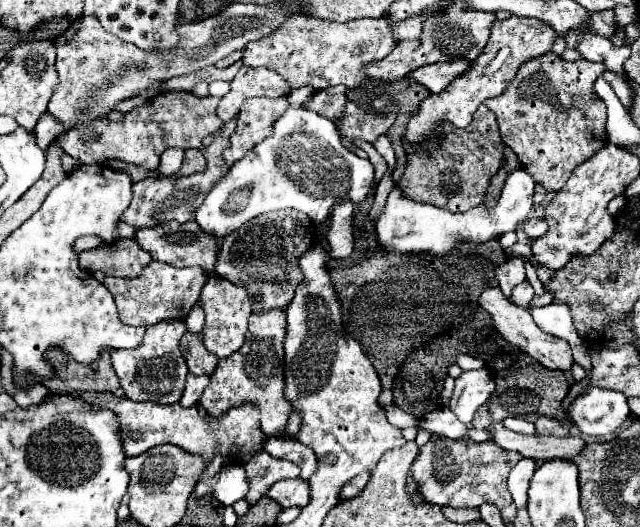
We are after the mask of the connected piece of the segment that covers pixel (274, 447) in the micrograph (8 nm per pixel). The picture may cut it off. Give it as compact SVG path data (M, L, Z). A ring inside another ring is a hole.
M269 438L265 442L265 450L273 458L283 458L299 466L301 480L309 480L311 474L317 470L317 456L313 454L313 450L309 450L309 446L301 444L295 438Z

